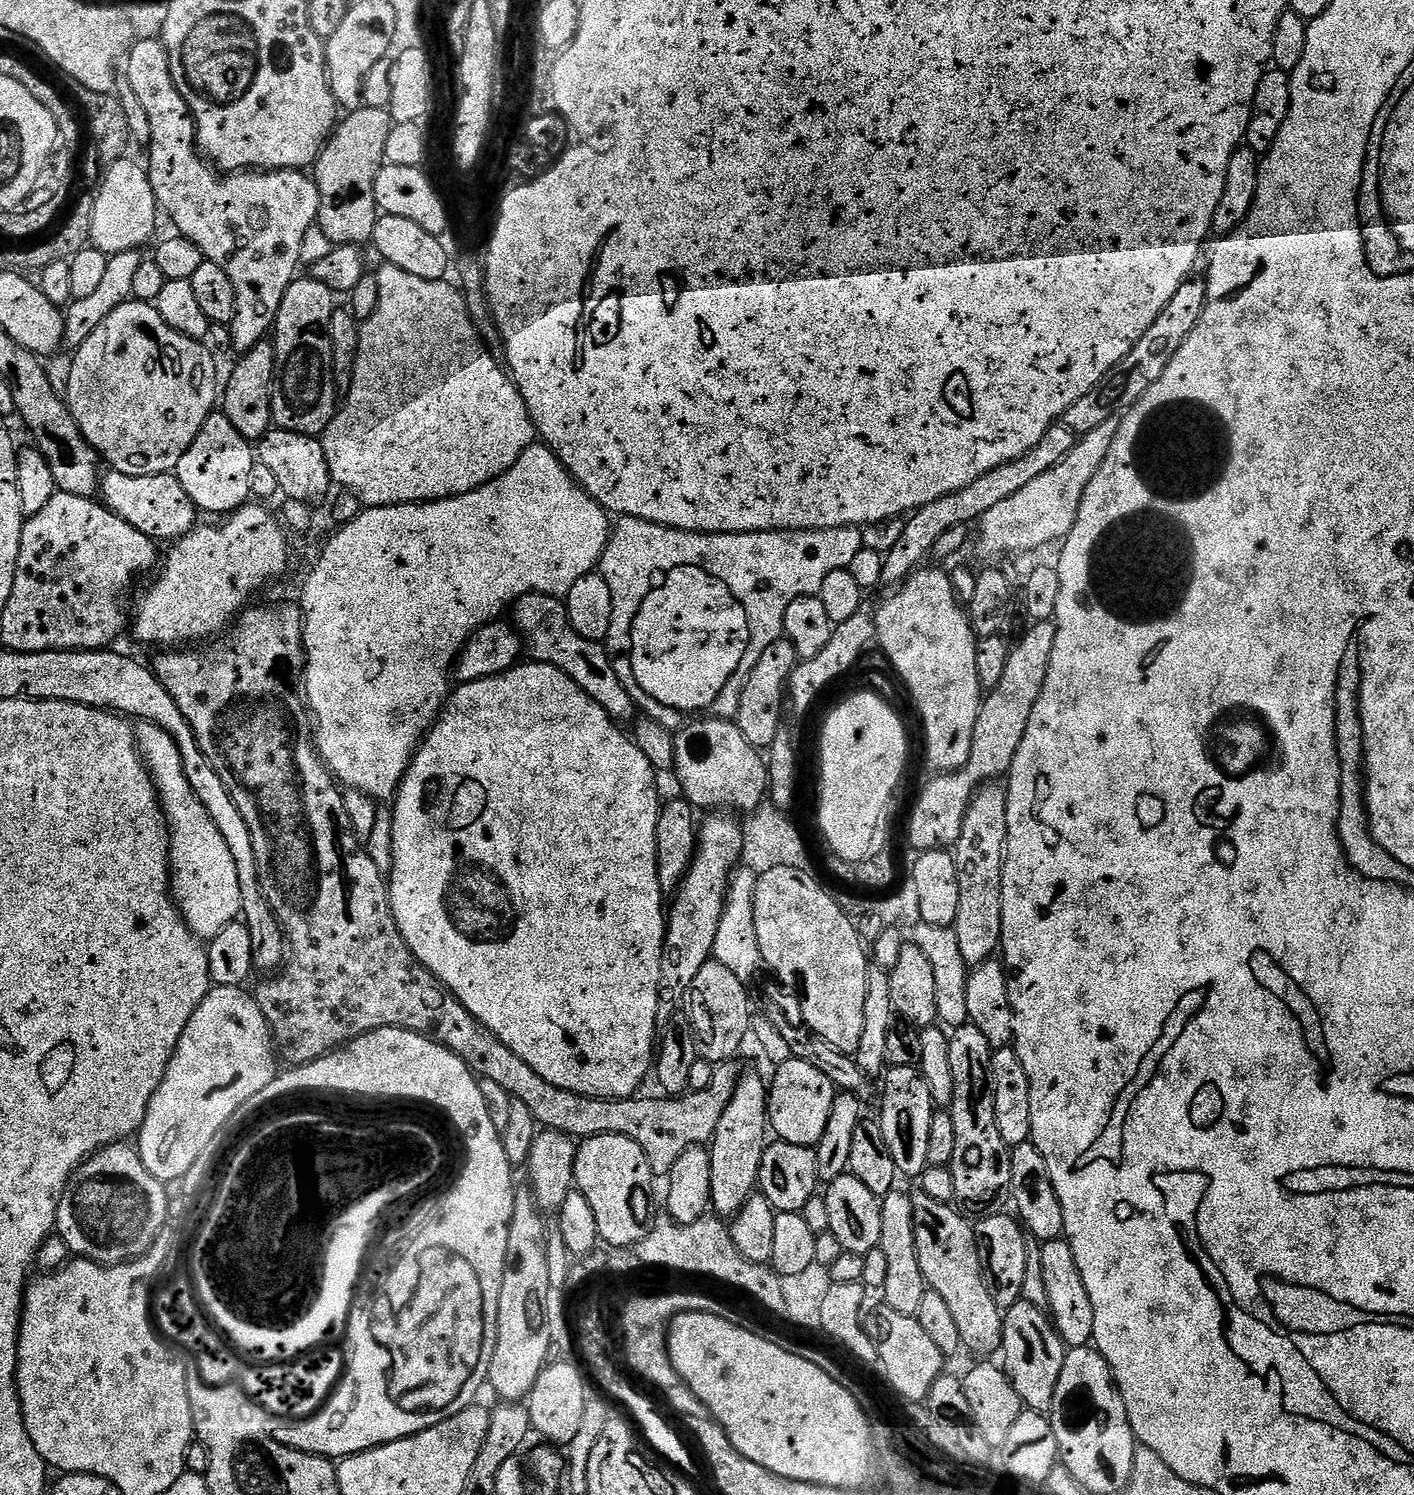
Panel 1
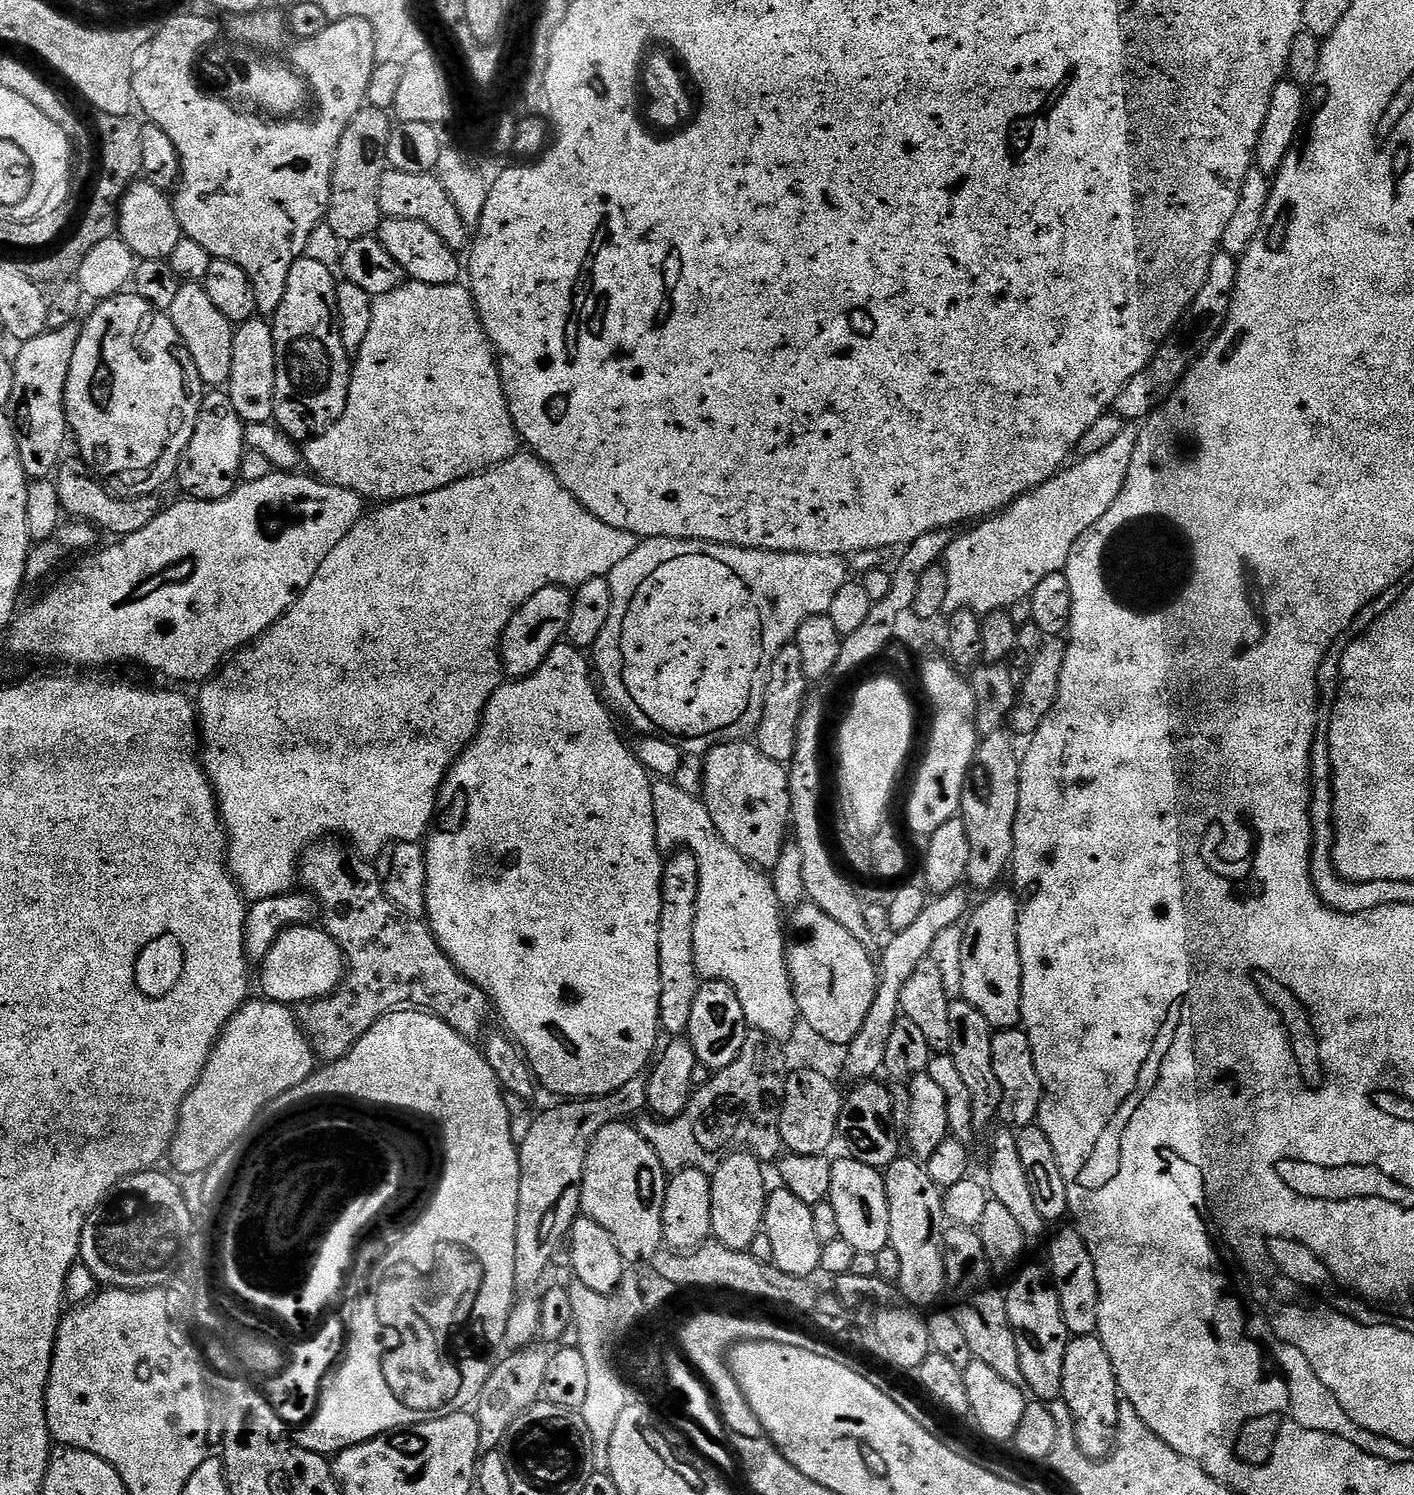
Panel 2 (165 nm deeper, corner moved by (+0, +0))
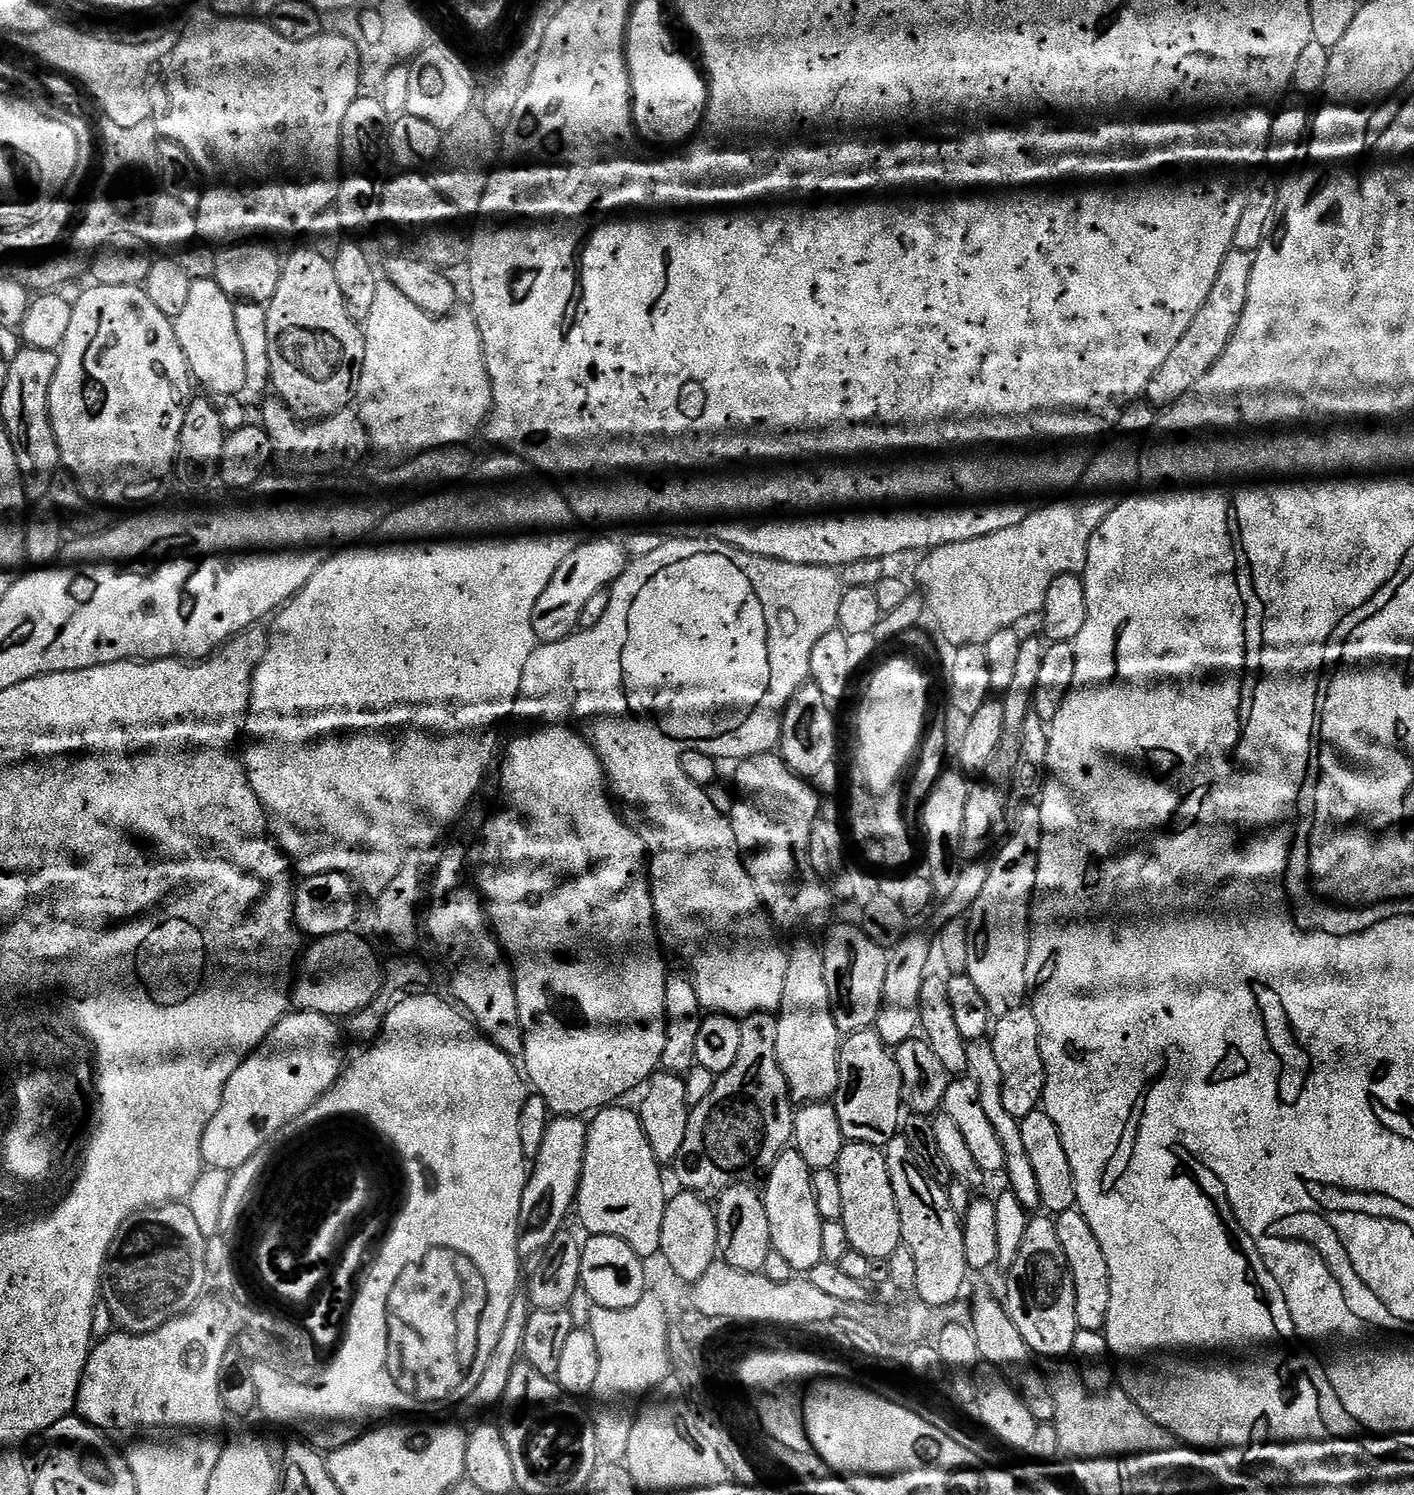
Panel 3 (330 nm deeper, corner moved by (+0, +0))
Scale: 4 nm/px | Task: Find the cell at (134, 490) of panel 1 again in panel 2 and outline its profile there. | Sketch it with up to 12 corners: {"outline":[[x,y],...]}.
{"outline":[[79,455],[54,479],[61,509],[112,538],[138,534],[159,495],[113,494]]}

